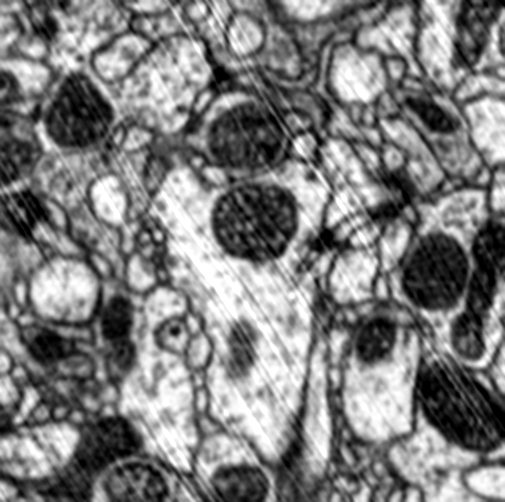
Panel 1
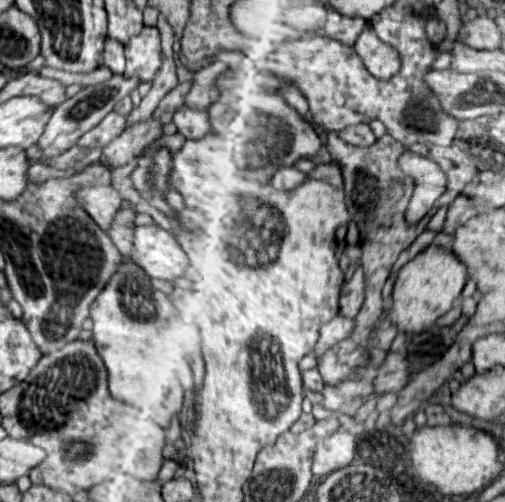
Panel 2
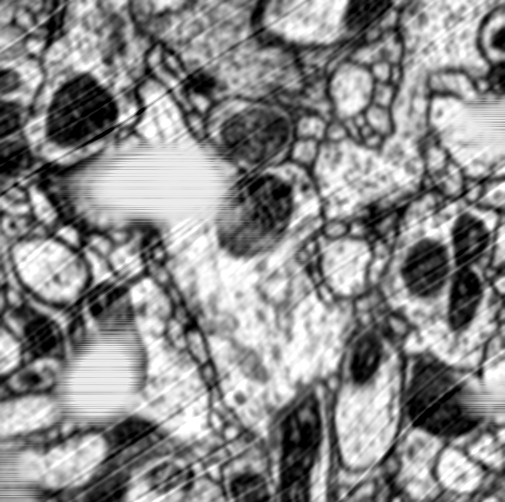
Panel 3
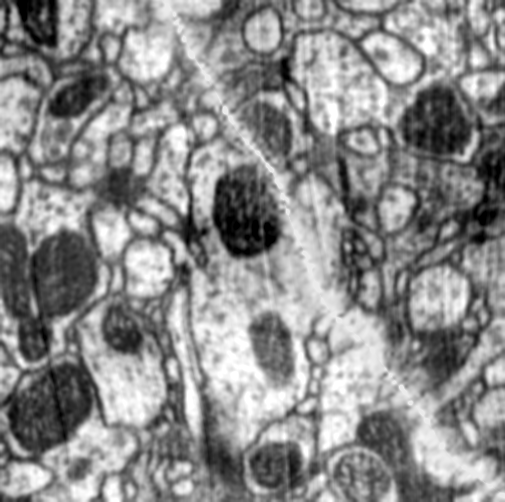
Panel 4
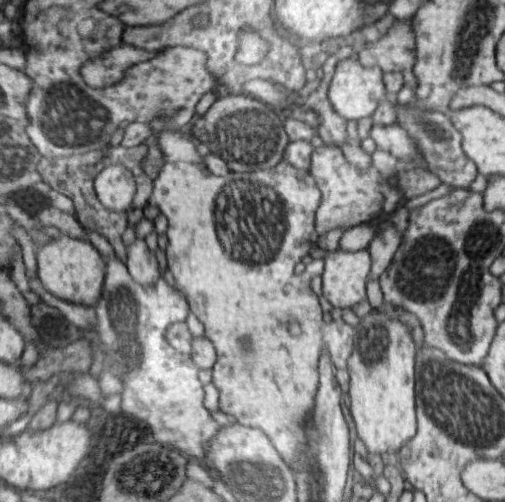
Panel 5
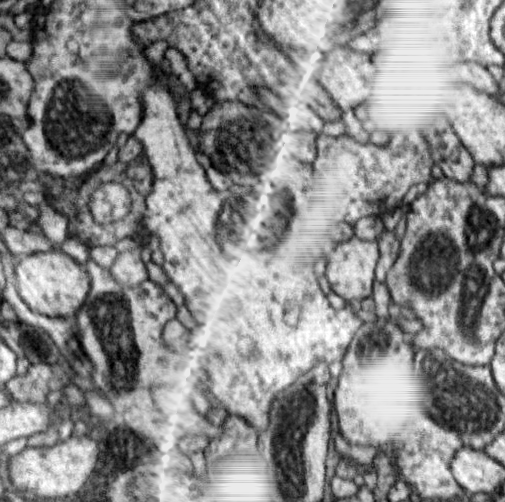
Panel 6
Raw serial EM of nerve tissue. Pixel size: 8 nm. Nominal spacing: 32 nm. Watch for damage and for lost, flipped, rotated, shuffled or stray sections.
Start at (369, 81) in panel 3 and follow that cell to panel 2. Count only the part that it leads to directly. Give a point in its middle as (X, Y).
(144, 53)

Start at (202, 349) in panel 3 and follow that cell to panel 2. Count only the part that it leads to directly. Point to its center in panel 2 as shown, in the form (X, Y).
(310, 379)

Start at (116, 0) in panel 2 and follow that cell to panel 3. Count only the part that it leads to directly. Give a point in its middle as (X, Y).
(390, 46)

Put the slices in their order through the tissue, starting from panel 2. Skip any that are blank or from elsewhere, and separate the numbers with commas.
2, 4, 1, 5, 6, 3

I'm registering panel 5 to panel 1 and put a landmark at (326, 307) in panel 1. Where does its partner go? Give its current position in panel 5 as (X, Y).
(324, 310)

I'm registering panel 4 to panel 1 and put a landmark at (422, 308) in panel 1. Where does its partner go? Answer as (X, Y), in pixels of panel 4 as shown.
(75, 310)

